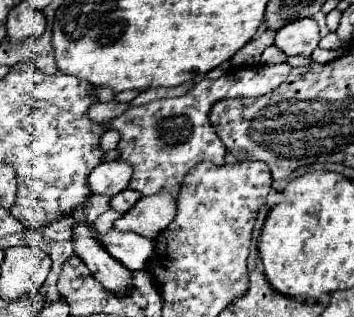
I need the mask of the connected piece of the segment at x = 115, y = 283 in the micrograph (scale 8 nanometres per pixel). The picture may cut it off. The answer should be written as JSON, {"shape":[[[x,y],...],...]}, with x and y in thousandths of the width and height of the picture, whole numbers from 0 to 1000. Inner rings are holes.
{"shape":[[[215,703],[209,716],[209,792],[249,836],[260,868],[282,886],[282,899],[322,931],[362,931],[373,918],[373,855],[362,855],[345,830],[316,817],[305,792],[282,779],[282,767],[260,748],[254,703]]]}

